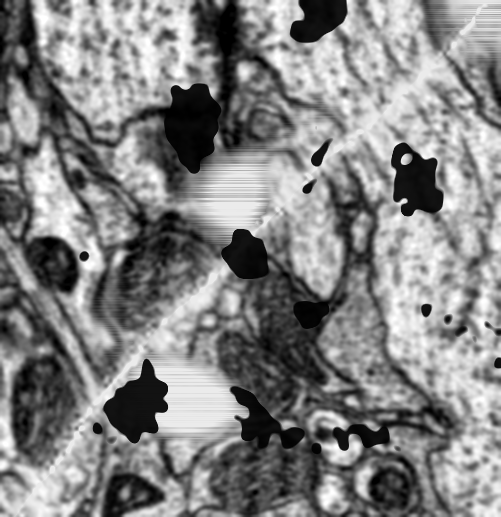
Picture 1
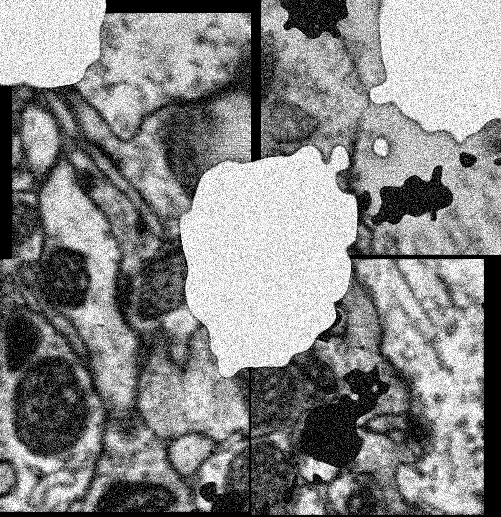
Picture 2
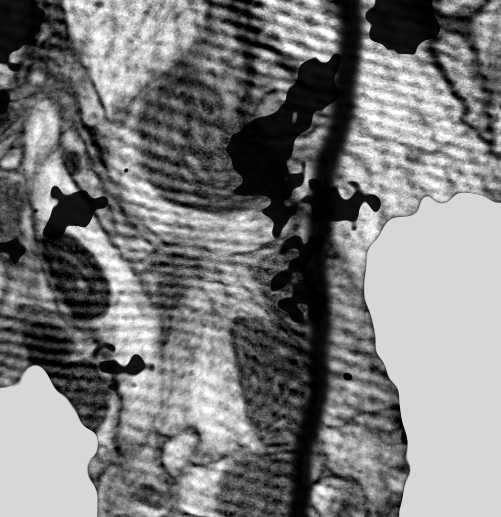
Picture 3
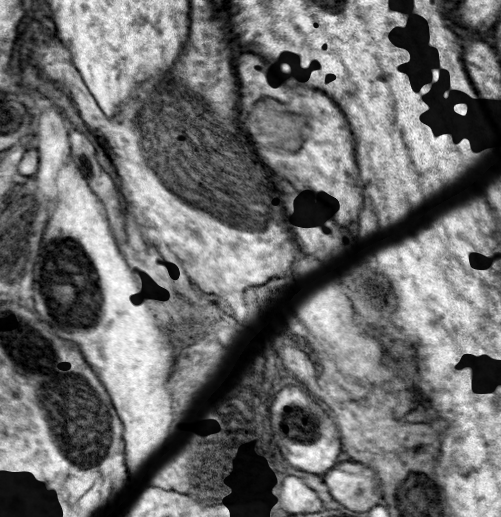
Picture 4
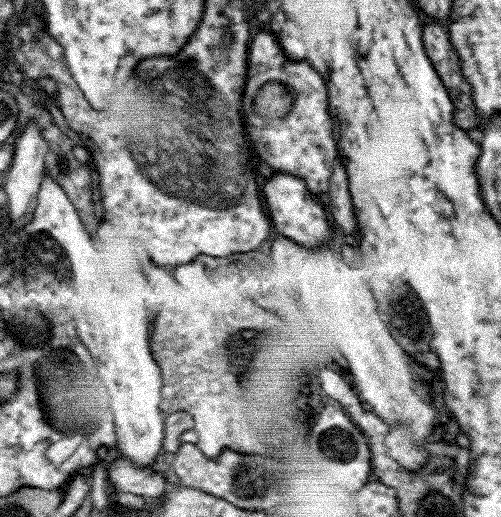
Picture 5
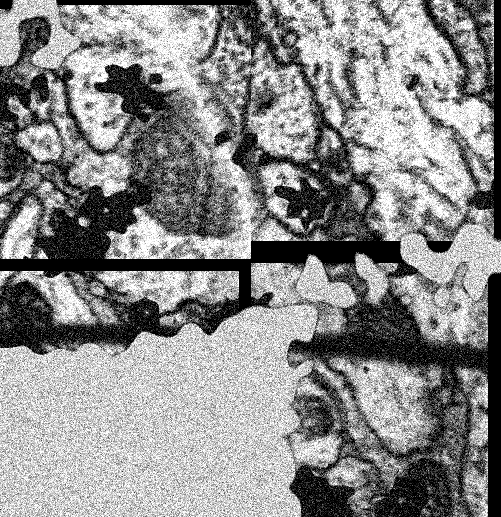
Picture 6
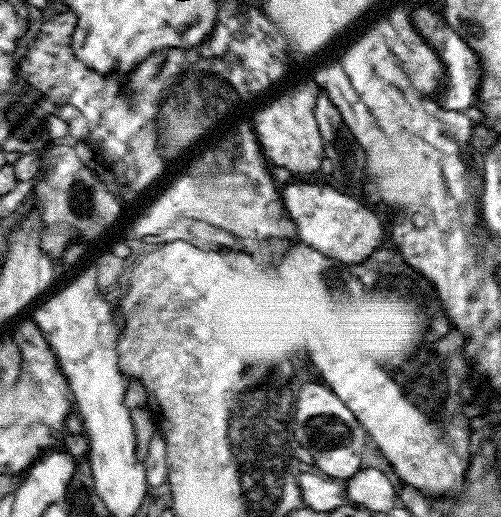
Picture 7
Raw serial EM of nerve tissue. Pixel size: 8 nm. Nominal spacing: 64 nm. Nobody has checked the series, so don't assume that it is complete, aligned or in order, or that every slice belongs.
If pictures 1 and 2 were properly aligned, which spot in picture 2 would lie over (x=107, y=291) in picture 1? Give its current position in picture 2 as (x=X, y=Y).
(x=115, y=291)

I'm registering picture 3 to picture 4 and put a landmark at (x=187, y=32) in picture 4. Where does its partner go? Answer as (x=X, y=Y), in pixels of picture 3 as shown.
(x=205, y=15)

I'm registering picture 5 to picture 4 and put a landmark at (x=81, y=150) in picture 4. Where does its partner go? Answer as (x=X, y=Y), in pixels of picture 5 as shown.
(x=59, y=145)

